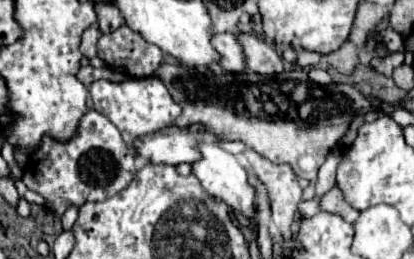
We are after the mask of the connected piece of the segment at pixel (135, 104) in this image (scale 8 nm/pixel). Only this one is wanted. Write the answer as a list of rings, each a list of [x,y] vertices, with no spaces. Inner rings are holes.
[[[127,75],[129,79],[121,81],[121,83],[113,83],[113,81],[93,81],[89,87],[89,95],[93,101],[93,109],[103,113],[123,135],[123,141],[127,143],[127,147],[133,147],[135,139],[141,135],[149,135],[155,133],[163,127],[169,127],[175,123],[175,119],[181,115],[181,107],[173,101],[171,93],[167,91],[167,87],[163,85],[163,81],[155,75],[151,77],[133,77]]]

